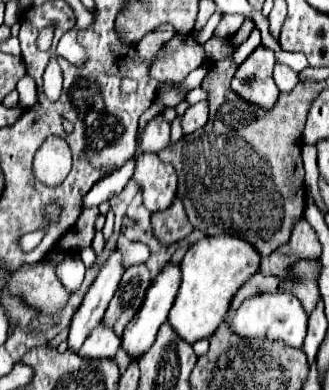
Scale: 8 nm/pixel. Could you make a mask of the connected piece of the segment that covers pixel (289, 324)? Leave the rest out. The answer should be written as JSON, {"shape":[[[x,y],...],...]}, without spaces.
{"shape":[[[284,291],[284,293],[260,293],[256,297],[246,299],[240,309],[234,313],[232,319],[232,331],[240,337],[250,337],[250,339],[280,339],[290,347],[298,347],[302,349],[304,337],[306,337],[306,323],[308,323],[308,315],[304,311],[304,307],[300,305],[300,301]]]}

